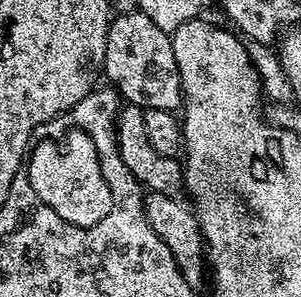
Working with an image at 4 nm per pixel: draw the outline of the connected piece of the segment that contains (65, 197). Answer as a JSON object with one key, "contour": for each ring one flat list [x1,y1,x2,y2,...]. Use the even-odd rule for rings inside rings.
{"contour":[[86,134,70,136,70,140,66,140,66,149,42,144,42,148,38,148,38,156,34,156,30,176,34,176,34,188,42,192,42,204,56,210,56,214,72,226,96,226,96,222,105,218,115,205,104,176,98,176,98,160,94,160,94,148,90,140,86,140]]}

